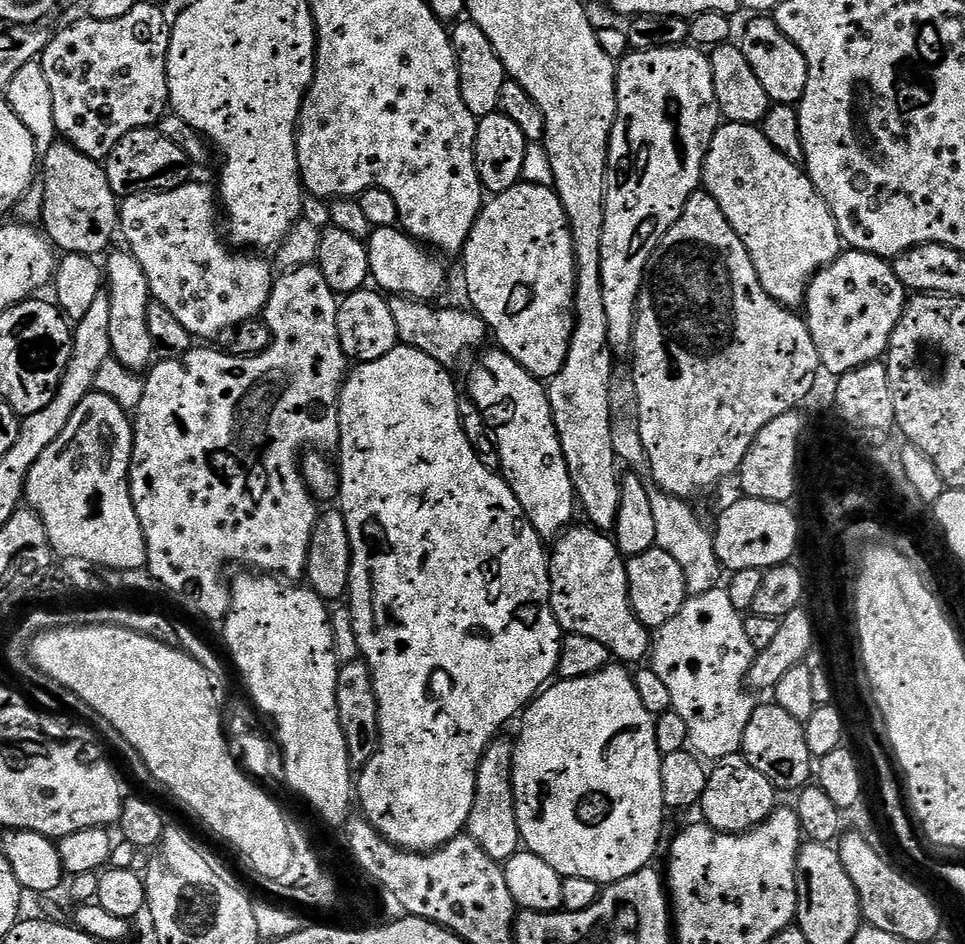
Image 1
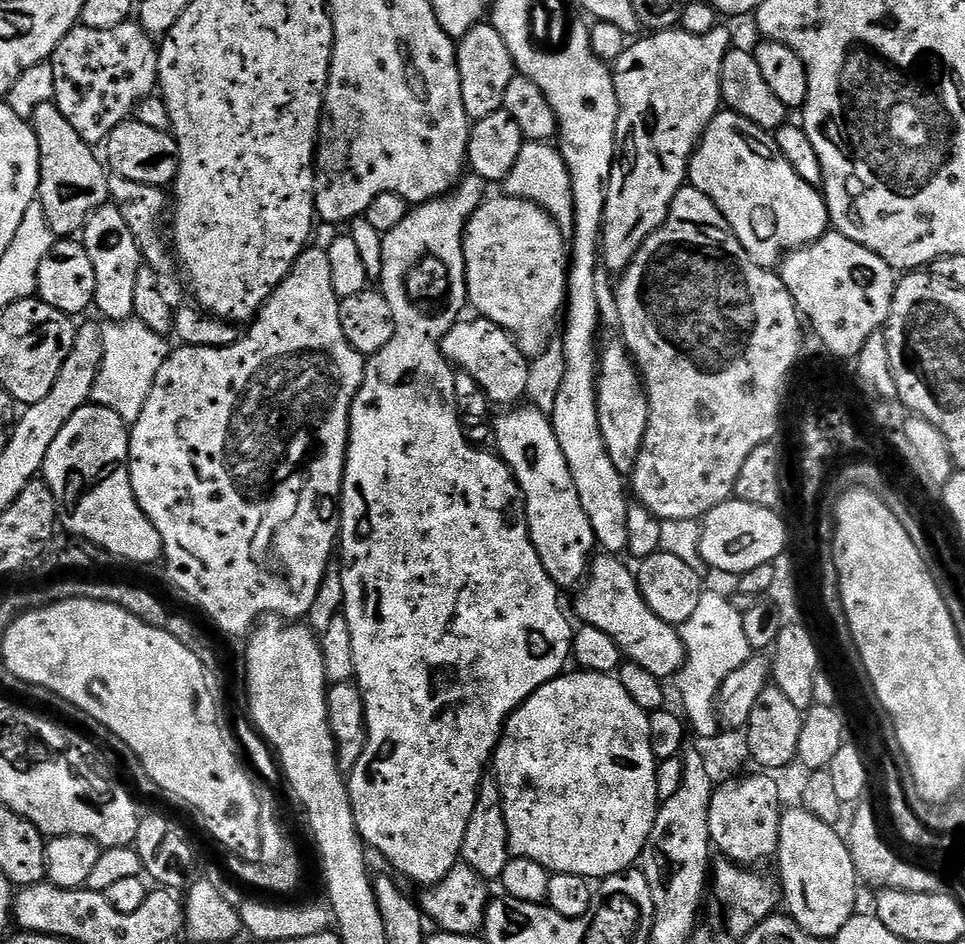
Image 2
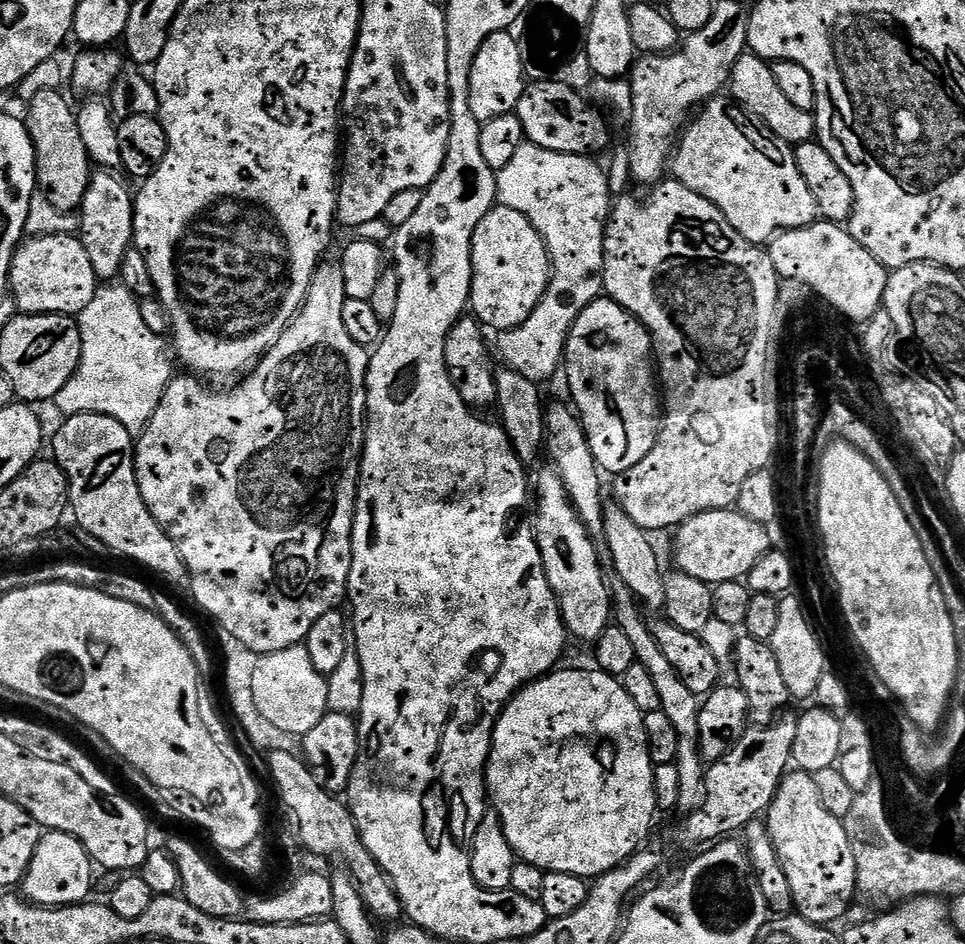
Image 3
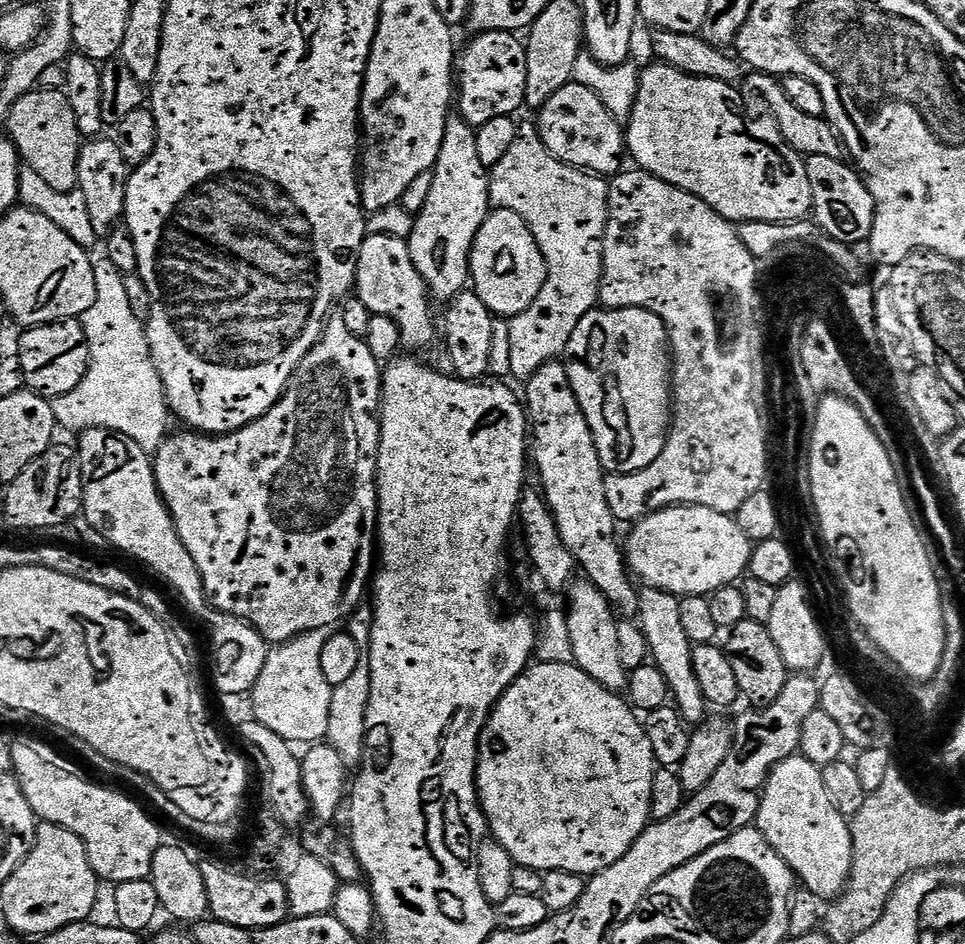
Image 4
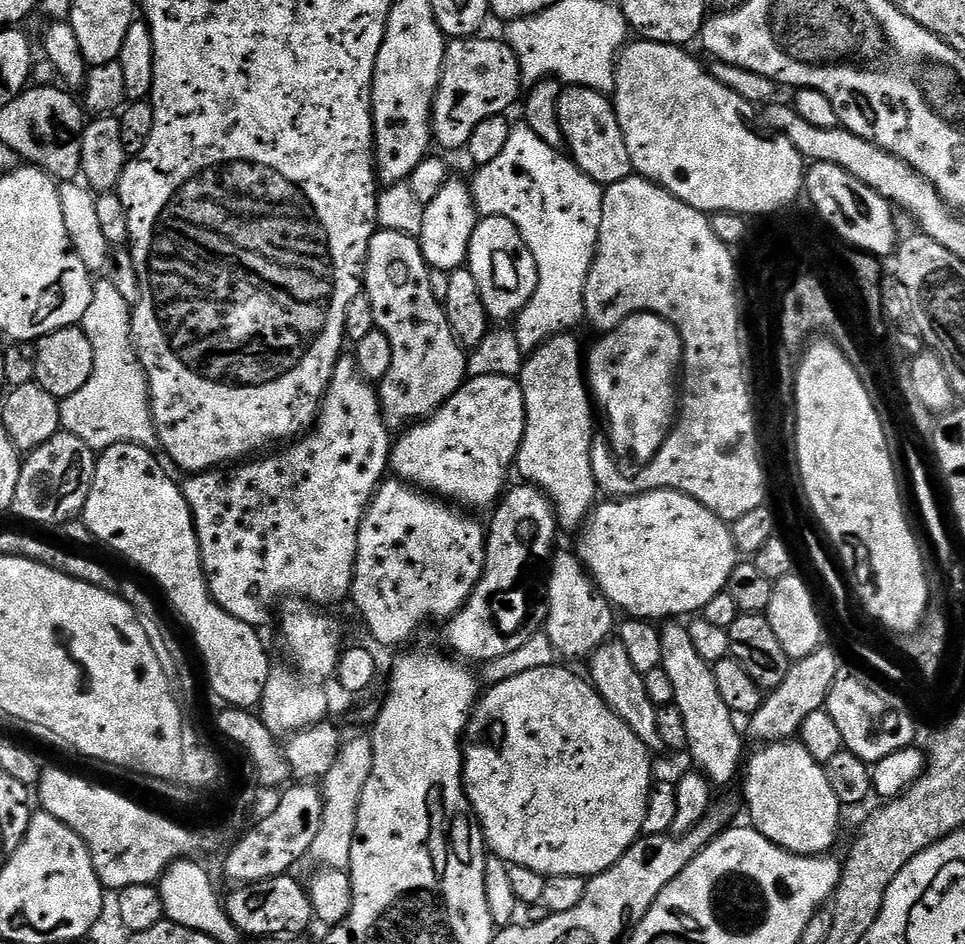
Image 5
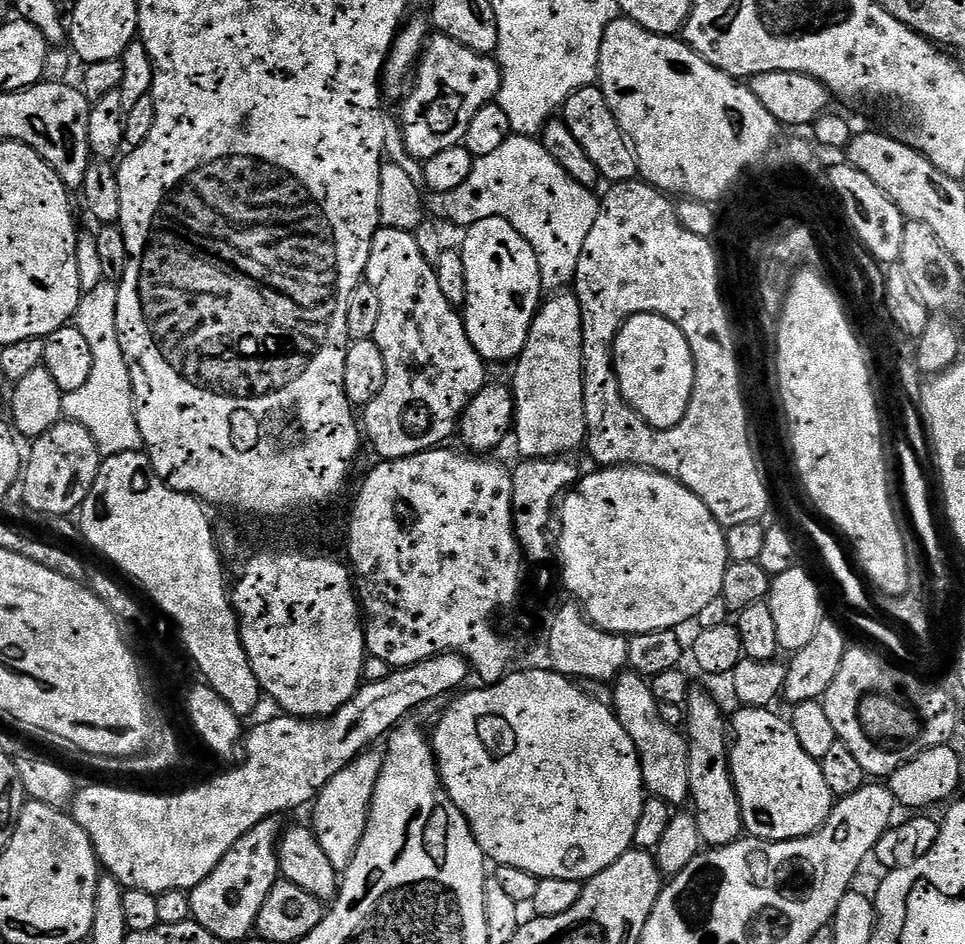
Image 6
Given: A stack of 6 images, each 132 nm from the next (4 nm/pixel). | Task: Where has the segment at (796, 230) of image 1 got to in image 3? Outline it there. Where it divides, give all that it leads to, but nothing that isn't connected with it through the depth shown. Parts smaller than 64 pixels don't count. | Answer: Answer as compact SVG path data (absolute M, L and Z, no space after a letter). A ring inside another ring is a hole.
M724 94L713 96L681 131L670 157L670 172L682 186L718 206L726 222L752 244L767 245L772 237L818 219L816 199L798 170L793 145L779 140Z

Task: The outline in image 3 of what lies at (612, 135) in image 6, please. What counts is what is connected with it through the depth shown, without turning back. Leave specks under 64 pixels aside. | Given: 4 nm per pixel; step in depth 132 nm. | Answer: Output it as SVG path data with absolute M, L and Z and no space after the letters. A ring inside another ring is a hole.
M563 79L534 80L525 87L514 115L522 122L522 130L527 143L542 146L542 150L554 150L558 154L578 154L586 156L595 153L596 143L600 140L600 116L571 88L563 84Z

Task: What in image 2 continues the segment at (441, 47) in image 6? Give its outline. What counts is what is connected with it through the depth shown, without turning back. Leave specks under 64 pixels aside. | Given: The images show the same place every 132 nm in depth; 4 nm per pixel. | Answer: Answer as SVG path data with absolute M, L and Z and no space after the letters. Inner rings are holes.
M490 22L475 24L456 44L456 61L462 86L462 102L466 106L469 121L475 122L487 118L489 114L501 111L506 98L506 88L513 76L517 75L516 66L502 42L502 34L494 30Z

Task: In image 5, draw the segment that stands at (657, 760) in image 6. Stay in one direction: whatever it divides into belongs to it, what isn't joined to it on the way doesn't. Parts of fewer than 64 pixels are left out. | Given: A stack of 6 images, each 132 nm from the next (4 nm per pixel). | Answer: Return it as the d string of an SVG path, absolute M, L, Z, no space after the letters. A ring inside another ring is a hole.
M613 638L596 649L590 656L591 662L590 683L596 689L596 693L608 703L610 710L614 710L614 714L618 714L618 718L622 718L622 722L626 722L626 726L630 726L630 730L634 730L634 734L638 734L638 738L642 738L642 742L647 748L650 750L663 749L663 740L659 736L658 730L656 712L658 705L650 698L644 677L638 670L634 670L634 665L630 662L626 650L620 645L619 639Z

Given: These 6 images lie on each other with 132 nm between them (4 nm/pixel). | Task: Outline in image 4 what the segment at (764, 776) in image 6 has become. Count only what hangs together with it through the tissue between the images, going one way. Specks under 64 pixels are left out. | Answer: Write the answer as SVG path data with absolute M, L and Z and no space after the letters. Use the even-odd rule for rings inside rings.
M799 754L786 758L774 766L768 774L764 790L760 793L760 809L754 827L766 838L773 850L790 866L793 877L803 887L825 898L835 898L848 886L848 875L852 869L852 829L849 821L830 802L826 786L822 786L822 774L817 764Z

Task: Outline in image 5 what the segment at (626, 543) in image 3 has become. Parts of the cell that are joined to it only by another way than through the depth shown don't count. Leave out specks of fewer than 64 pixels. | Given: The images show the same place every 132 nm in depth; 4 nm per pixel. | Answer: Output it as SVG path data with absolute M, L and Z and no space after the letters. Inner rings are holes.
M668 622L660 628L660 649L660 667L666 670L674 685L675 705L681 711L686 724L687 755L692 755L692 760L696 763L693 765L714 786L730 783L735 776L737 779L741 771L742 757L745 755L744 744L740 741L739 730L736 729L737 717L730 710L730 706L722 702L718 682L714 682L713 665L707 664L698 655L698 649L690 639L687 627L680 622Z

